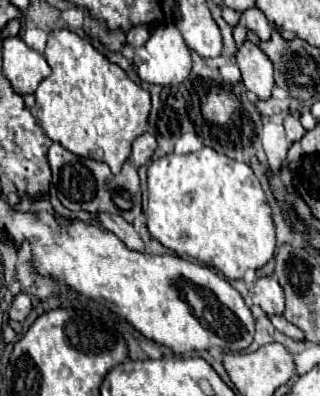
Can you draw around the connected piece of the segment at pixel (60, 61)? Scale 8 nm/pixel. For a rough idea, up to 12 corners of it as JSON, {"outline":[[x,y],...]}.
{"outline":[[50,32],[32,114],[114,174],[150,92],[88,40]]}

